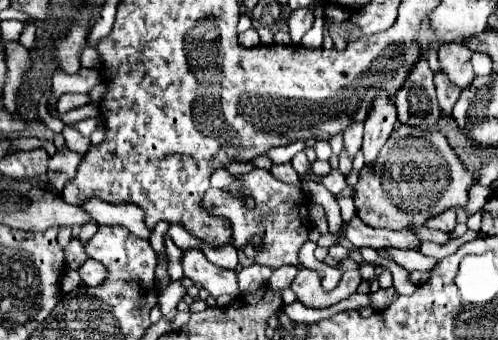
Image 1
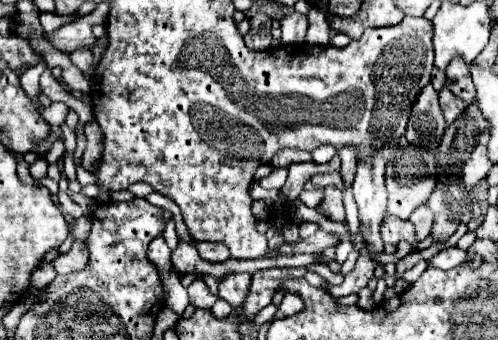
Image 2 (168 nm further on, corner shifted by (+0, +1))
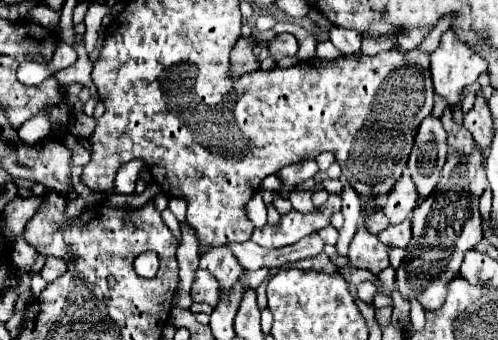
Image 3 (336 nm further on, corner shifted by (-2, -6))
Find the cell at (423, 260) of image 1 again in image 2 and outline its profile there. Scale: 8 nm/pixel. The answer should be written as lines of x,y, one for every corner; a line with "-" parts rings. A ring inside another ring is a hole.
448,248
448,250
438,252
438,254
430,260
430,266
440,268
440,270
450,270
450,268
454,268
454,266
458,266
458,264
464,264
464,262
470,264
472,268
478,268
482,260
480,260
480,258
470,260
468,254
466,254
466,250
460,250
460,248

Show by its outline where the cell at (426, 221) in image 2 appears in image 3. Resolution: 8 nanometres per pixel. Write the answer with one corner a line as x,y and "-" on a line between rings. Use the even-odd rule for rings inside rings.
406,219
404,223
398,223
398,225
390,225
382,233
378,233
378,239
386,247
406,247
410,243
410,239
412,239
410,219

